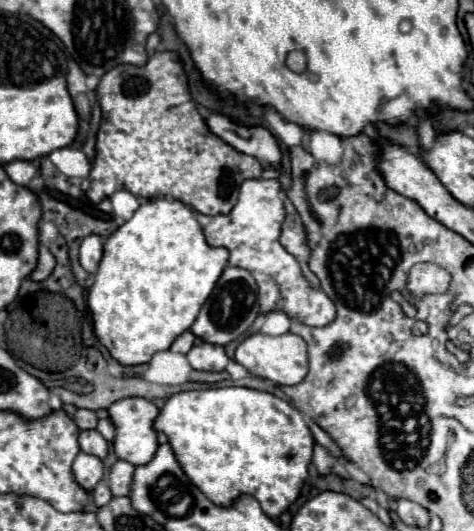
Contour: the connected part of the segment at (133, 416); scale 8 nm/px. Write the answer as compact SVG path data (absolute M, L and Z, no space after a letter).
M122 398L108 408L108 414L110 414L110 422L116 428L116 438L112 442L116 456L120 460L126 460L126 462L134 464L134 466L148 464L152 460L156 448L158 448L156 432L152 428L152 424L158 416L158 408L146 398Z

